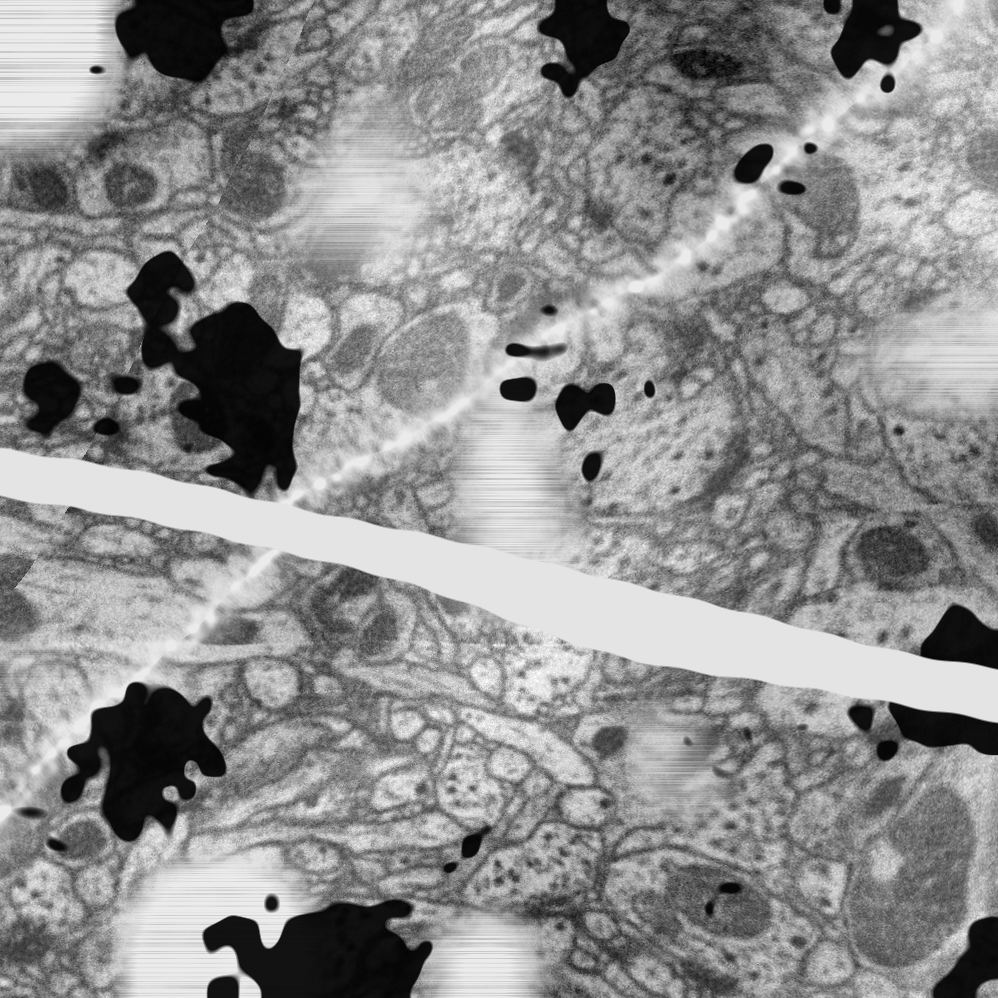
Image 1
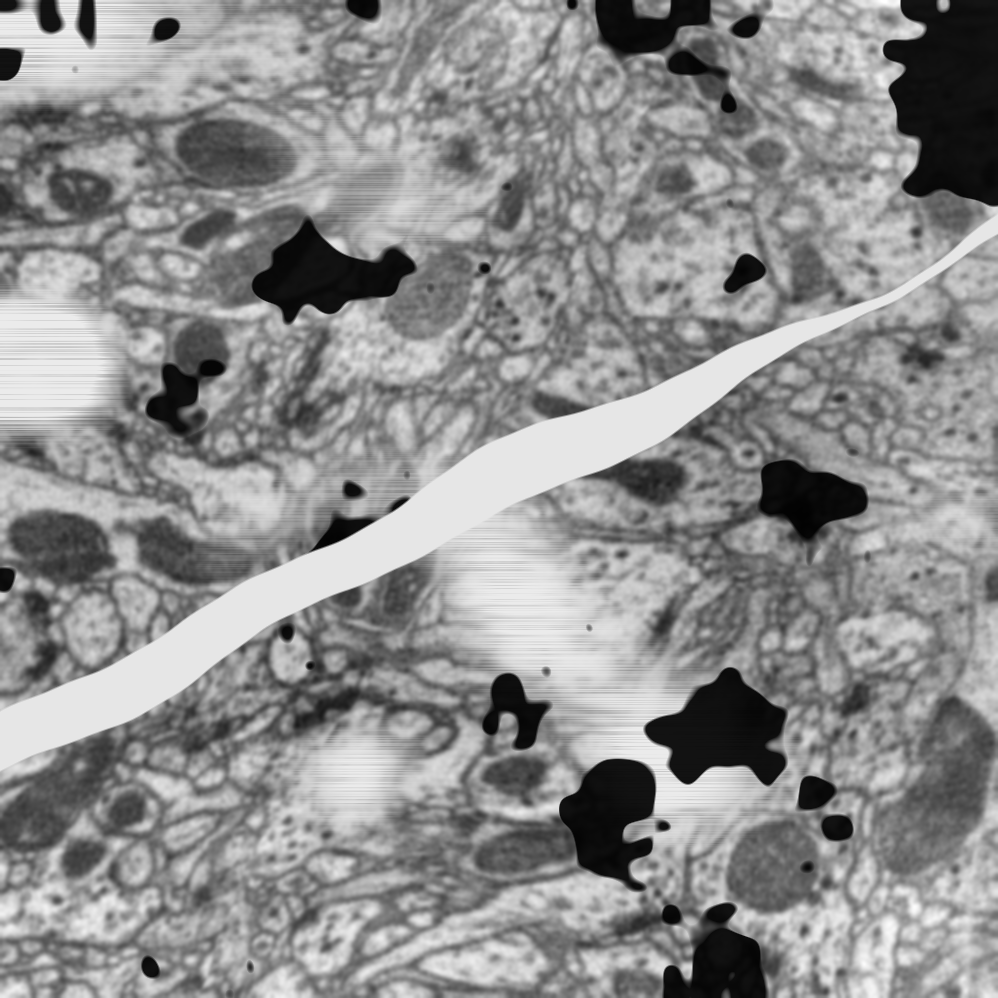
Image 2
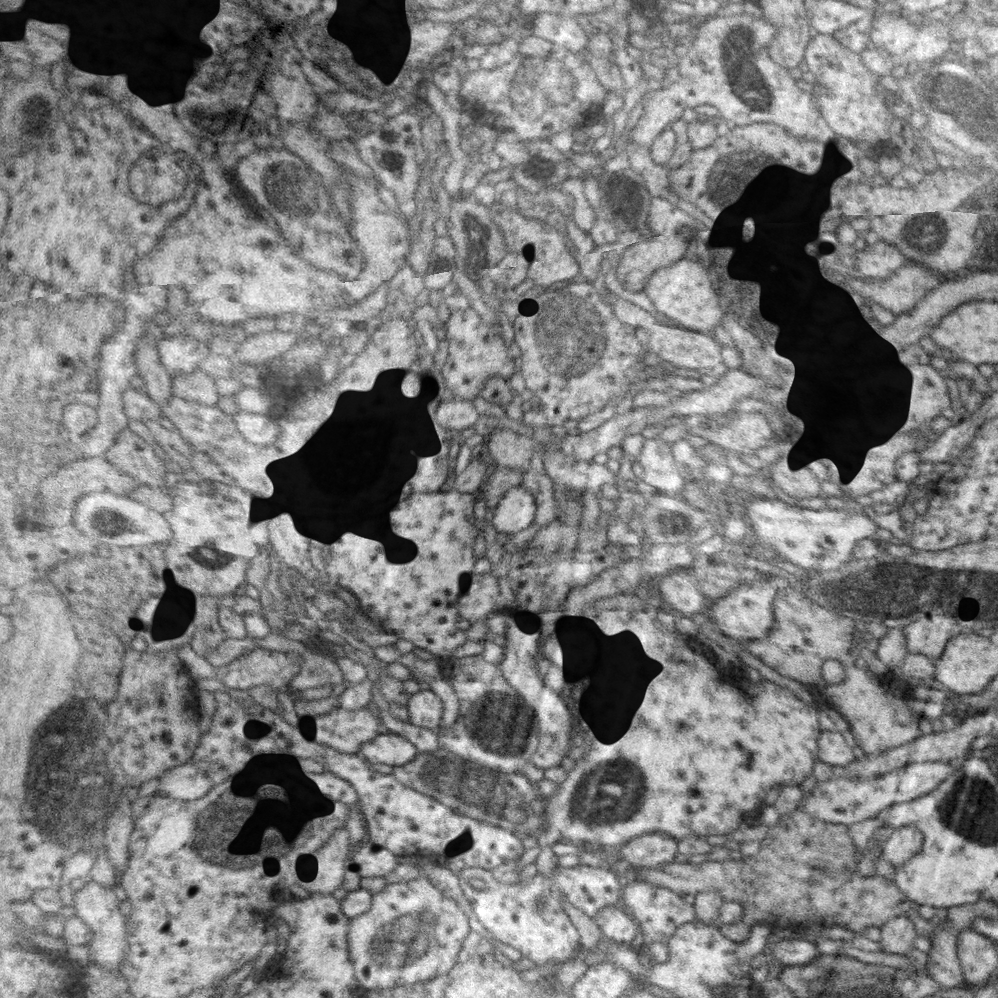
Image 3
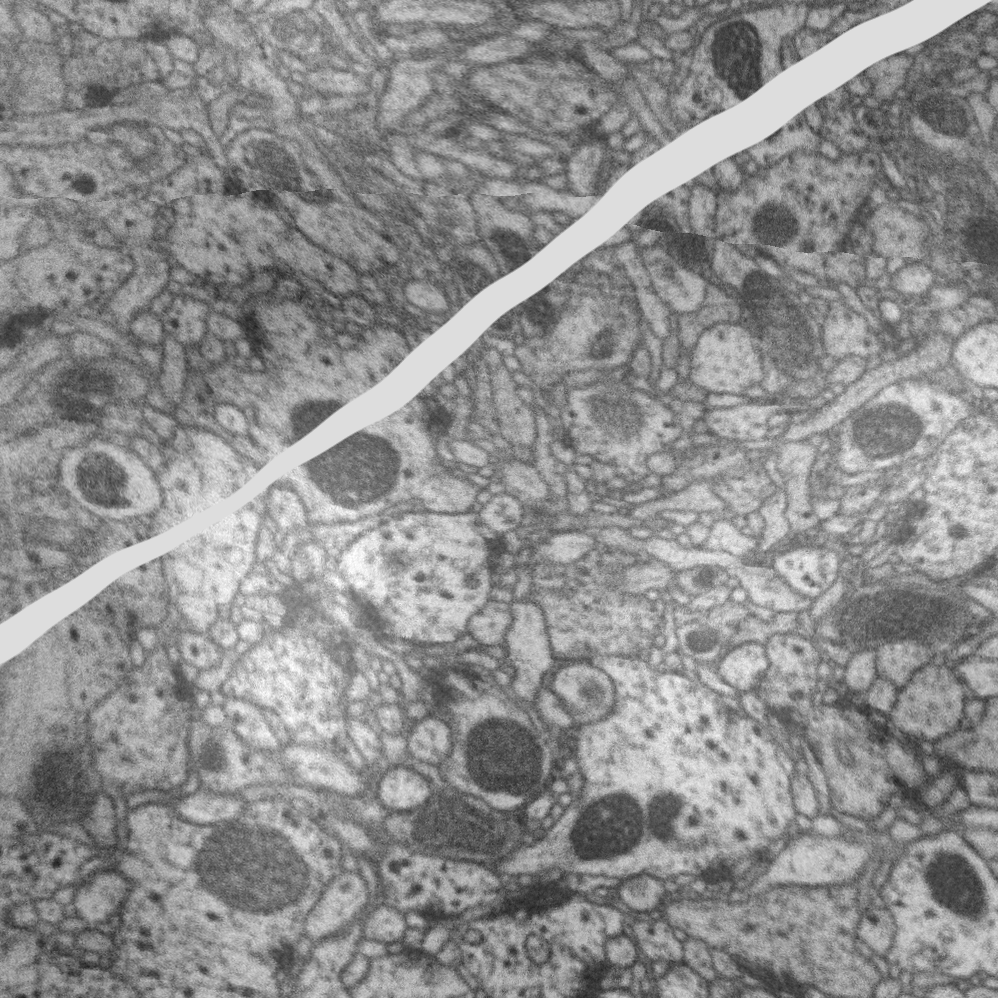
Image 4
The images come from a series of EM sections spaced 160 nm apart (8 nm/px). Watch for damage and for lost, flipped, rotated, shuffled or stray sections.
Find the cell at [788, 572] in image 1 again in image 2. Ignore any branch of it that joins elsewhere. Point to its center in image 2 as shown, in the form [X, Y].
[796, 635]

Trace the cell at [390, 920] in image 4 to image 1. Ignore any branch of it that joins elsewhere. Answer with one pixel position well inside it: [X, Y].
[597, 924]

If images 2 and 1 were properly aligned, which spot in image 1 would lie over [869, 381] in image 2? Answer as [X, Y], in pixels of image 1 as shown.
[872, 319]

